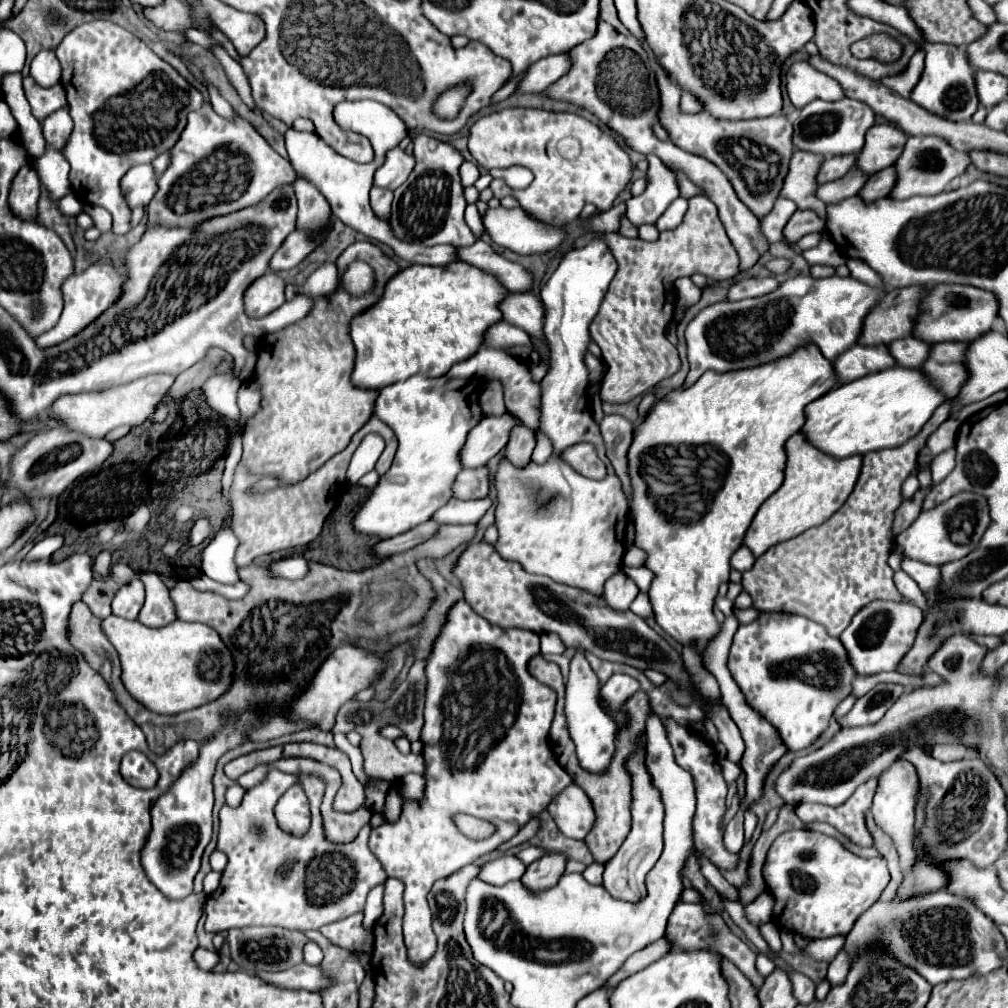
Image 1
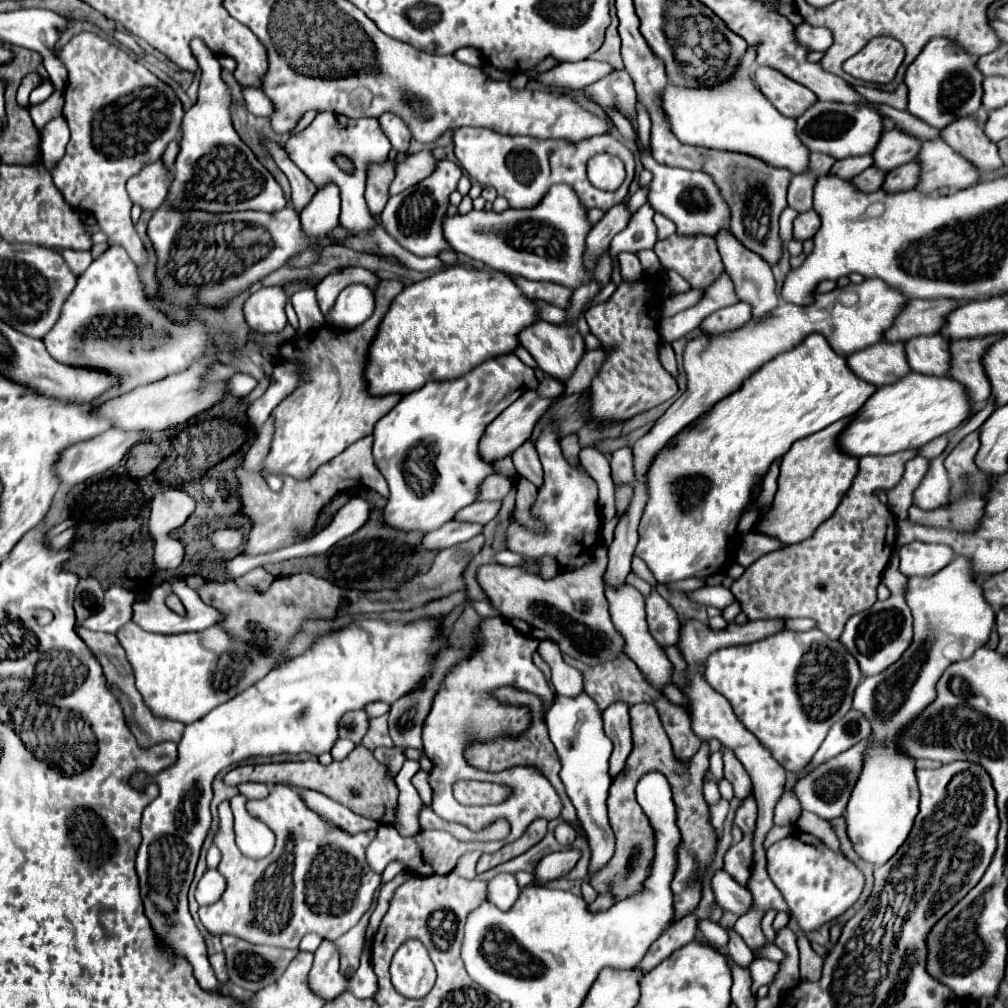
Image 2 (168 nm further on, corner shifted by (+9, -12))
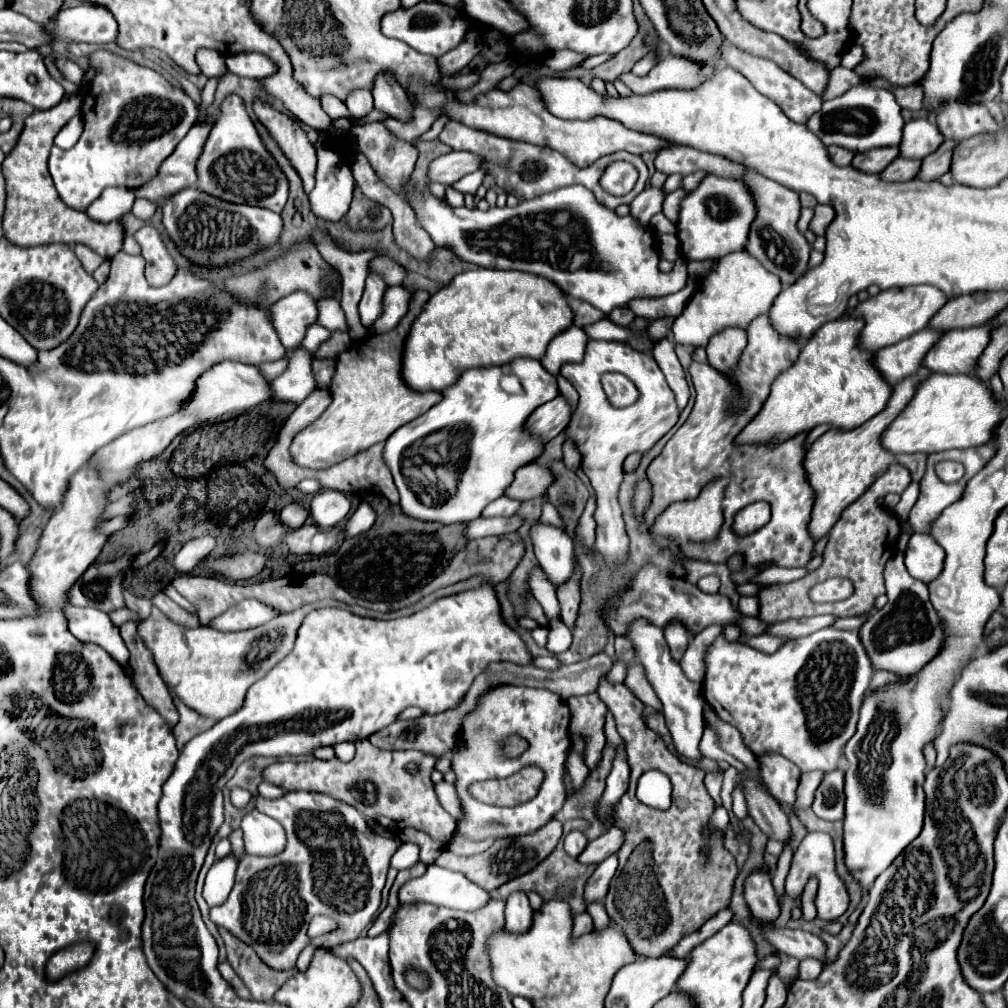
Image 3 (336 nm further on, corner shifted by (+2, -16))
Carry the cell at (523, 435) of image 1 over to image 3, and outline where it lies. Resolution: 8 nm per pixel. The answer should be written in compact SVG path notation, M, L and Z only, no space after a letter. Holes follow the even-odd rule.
M536 520L530 528L530 540L538 564L544 568L548 578L560 586L572 574L574 542L564 528Z

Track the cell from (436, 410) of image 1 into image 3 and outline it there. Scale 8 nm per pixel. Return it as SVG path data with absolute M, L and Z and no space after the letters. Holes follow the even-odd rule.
M514 360L514 362L510 362L510 364L506 364L506 366L474 368L474 370L462 372L462 374L458 376L458 380L456 380L452 386L448 386L448 388L442 390L442 400L440 400L438 404L434 404L428 412L424 412L422 416L414 418L412 422L400 426L400 428L398 428L396 432L392 432L392 436L388 436L388 440L386 440L386 446L384 446L384 462L386 462L386 466L390 468L390 472L392 472L392 476L394 476L394 482L396 482L396 488L398 488L398 492L400 492L400 508L402 508L402 512L404 512L406 516L410 516L410 518L416 518L416 520L440 522L440 524L458 524L458 522L468 522L468 520L478 518L480 512L482 512L492 500L496 500L496 498L500 498L500 496L504 494L504 488L510 486L510 482L514 480L514 472L516 472L520 466L532 462L532 460L542 452L544 442L540 442L538 438L526 434L526 432L522 430L522 424L524 424L526 416L530 416L530 412L532 412L534 408L538 408L540 404L544 404L544 402L548 402L548 400L552 400L552 398L556 398L556 396L558 396L556 378L550 376L548 372L544 372L544 368L542 368L542 364L540 364L538 360ZM444 428L448 430L448 432L446 432L446 458L442 458L436 448L428 448L428 446L426 446L426 436L430 436L430 434L434 434L434 432L438 432L438 430L444 430Z

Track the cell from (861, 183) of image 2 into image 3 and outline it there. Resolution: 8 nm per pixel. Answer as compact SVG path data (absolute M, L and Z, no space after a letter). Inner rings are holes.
M896 158L892 160L892 164L886 166L884 172L880 172L880 178L886 182L908 182L916 176L920 168L918 160L904 160L904 158Z

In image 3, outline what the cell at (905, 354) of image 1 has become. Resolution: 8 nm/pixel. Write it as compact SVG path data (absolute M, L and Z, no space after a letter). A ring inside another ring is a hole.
M976 326L966 330L948 330L928 350L922 366L938 374L972 374L976 368L976 356L988 344L990 328Z

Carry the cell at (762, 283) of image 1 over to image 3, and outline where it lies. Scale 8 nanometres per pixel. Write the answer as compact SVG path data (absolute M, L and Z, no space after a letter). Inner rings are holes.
M726 328L724 332L718 332L710 338L706 352L708 352L708 364L716 370L722 370L724 374L730 374L728 368L736 364L740 358L740 352L746 348L746 330L742 328Z

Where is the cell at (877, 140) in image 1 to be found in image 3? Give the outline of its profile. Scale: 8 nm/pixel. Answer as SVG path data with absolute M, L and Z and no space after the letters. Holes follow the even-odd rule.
M918 118L904 126L902 142L900 142L900 156L910 160L922 160L924 156L932 154L944 138L940 136L936 124L930 118Z

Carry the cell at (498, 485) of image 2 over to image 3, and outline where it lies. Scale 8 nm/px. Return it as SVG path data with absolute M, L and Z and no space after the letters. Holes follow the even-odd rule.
M526 464L522 468L516 470L514 482L506 488L506 496L512 500L530 500L530 498L538 498L544 496L546 488L552 482L552 474L540 466L540 464Z

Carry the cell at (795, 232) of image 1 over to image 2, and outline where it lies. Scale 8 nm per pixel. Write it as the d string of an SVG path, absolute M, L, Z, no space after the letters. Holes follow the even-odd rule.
M815 210L803 212L803 214L799 214L797 220L795 220L793 236L795 236L797 240L801 240L801 242L803 242L803 240L809 240L809 238L813 238L815 232L819 230L819 224L821 224L821 220L819 220L819 216L817 216Z

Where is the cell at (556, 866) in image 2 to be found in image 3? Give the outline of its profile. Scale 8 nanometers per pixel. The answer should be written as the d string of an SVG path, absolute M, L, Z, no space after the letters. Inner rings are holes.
M612 826L604 836L588 842L584 852L576 860L580 864L600 864L604 858L608 858L622 846L622 840L624 840L624 832L620 832L620 828L616 828L616 826Z

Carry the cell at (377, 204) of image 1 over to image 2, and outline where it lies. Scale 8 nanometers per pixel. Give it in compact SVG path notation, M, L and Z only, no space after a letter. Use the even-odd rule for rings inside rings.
M393 160L383 164L369 164L365 200L371 214L381 214L389 200L389 180L393 180Z

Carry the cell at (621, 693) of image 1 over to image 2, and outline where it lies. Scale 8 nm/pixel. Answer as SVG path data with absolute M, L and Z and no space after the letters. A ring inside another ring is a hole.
M623 702L611 704L603 712L605 734L613 742L613 752L609 758L609 776L615 778L631 752L631 730L629 730L629 706Z

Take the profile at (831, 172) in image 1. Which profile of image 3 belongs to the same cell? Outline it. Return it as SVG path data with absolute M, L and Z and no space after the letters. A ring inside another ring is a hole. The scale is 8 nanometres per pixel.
M876 148L872 152L856 154L852 160L852 168L866 174L880 174L896 156L898 148Z

